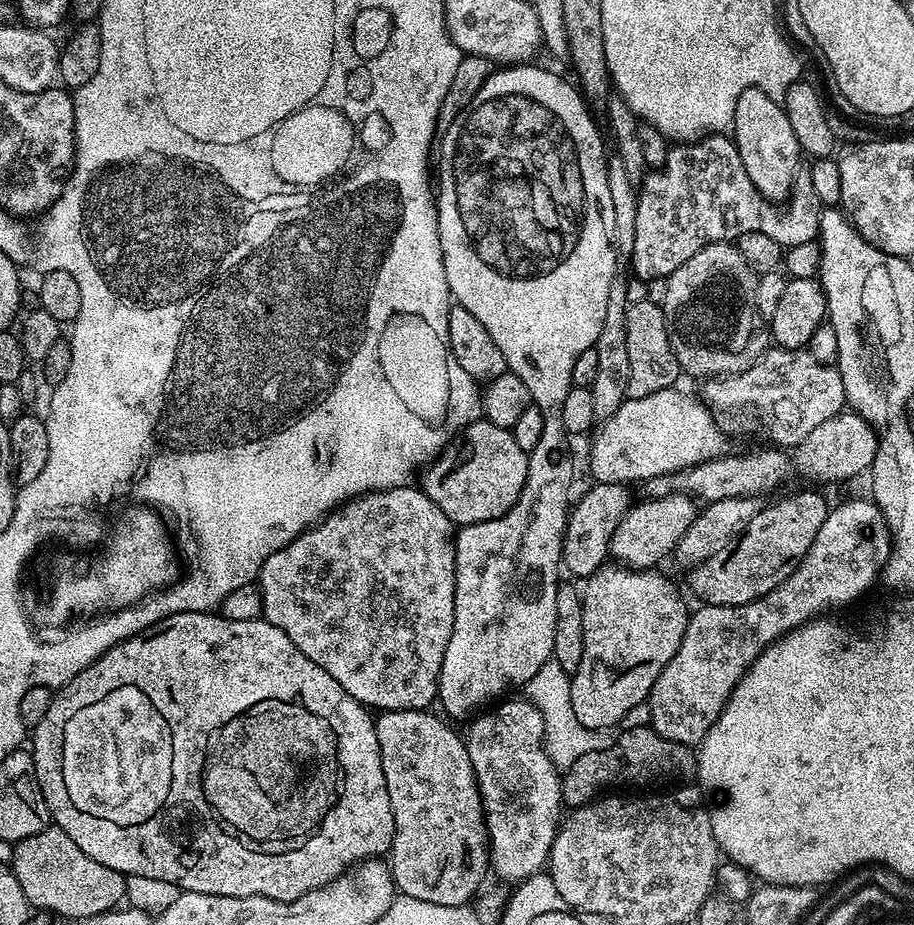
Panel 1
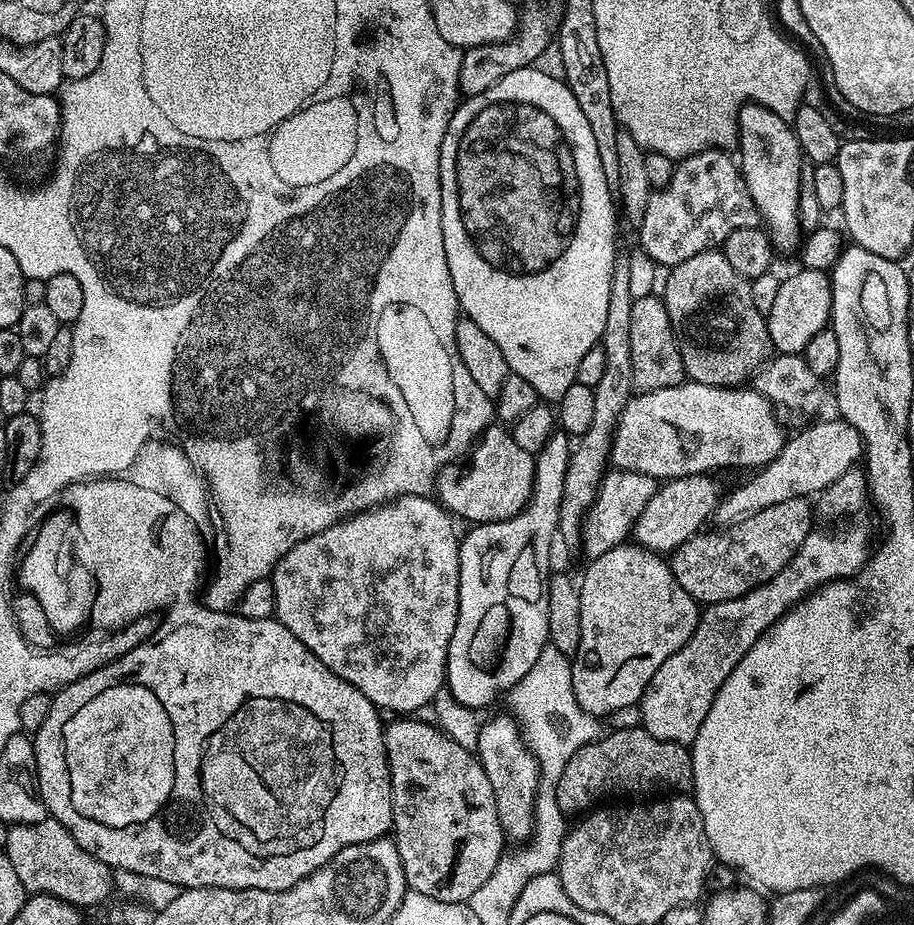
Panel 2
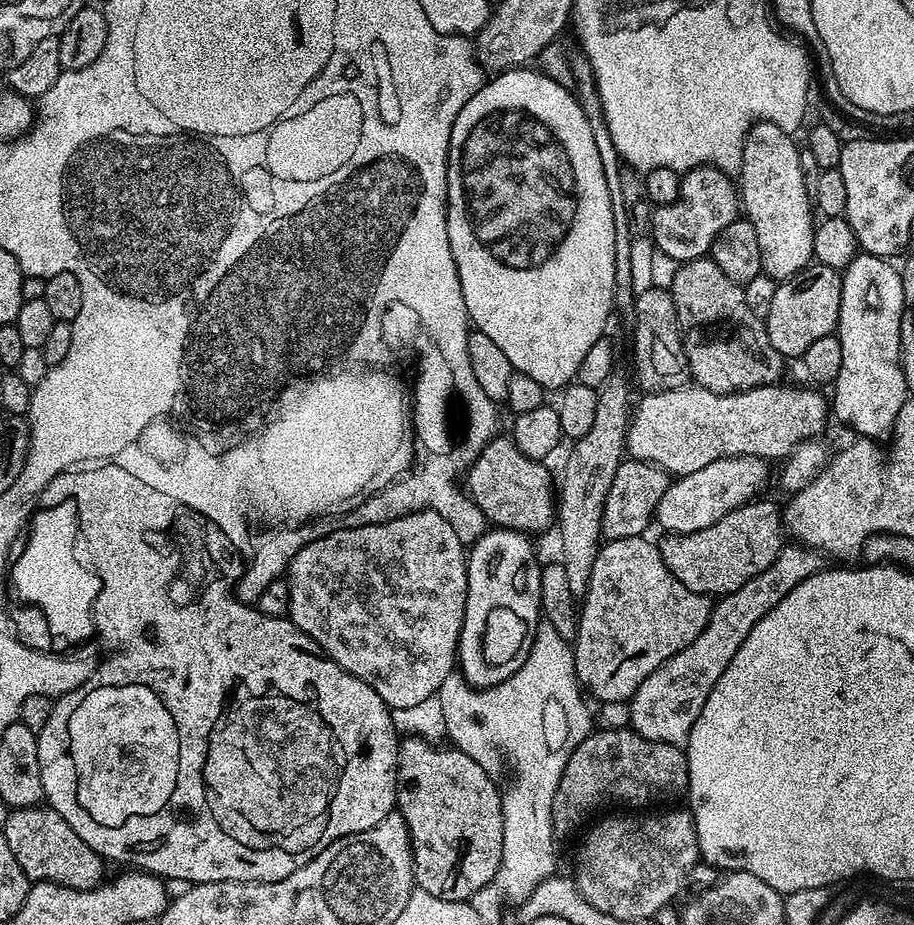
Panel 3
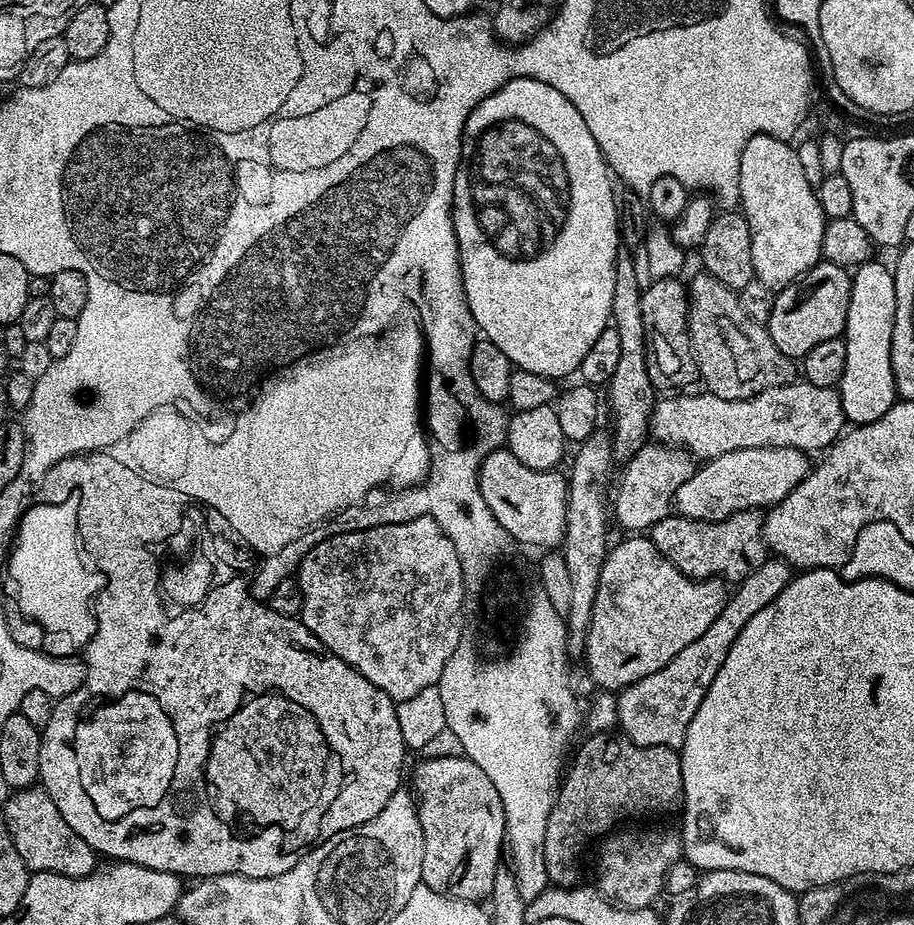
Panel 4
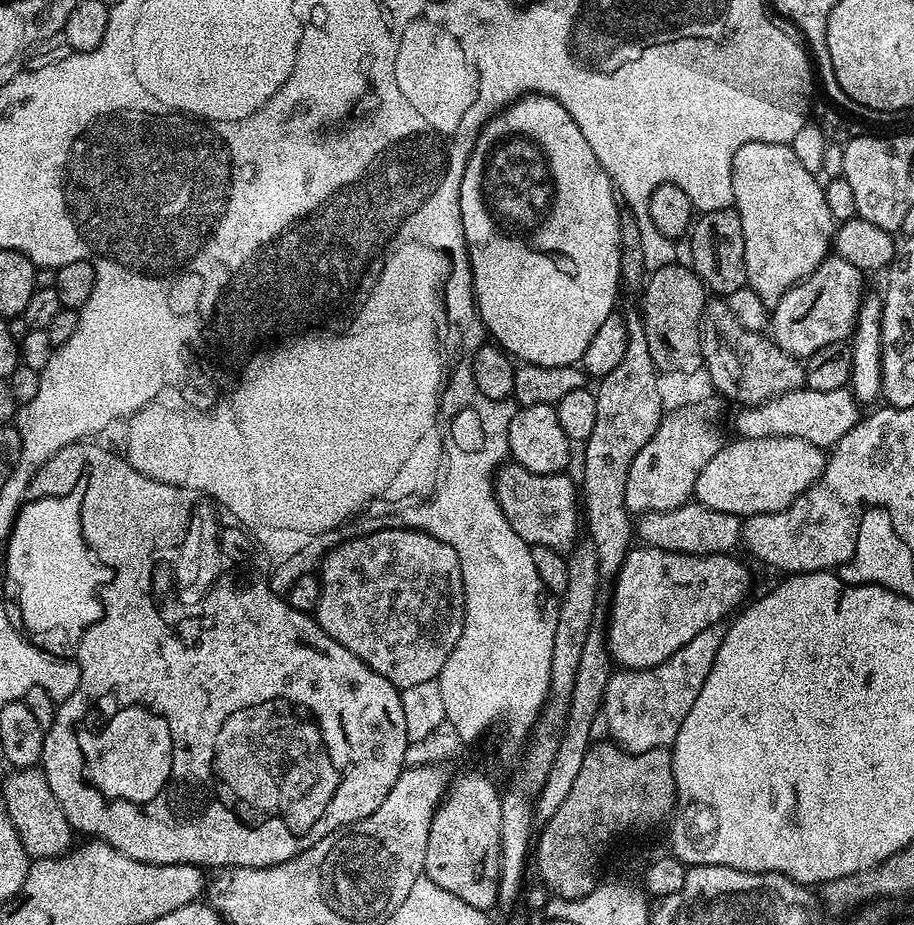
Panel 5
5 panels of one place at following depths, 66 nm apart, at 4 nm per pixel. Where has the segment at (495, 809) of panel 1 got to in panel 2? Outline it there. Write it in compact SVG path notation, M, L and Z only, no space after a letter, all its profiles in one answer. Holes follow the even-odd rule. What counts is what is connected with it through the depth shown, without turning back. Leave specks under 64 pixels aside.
M502 712L480 727L479 740L475 747L477 759L484 767L494 792L500 826L509 841L524 842L532 835L532 807L536 801L536 787L540 785L540 768L529 751L523 733L515 717Z

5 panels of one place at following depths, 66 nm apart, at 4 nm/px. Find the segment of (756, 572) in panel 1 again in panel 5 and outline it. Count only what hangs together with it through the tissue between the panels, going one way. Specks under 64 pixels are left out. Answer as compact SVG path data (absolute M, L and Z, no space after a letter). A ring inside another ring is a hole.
M689 502L674 510L645 512L635 521L634 532L650 548L661 548L667 552L683 552L685 556L715 556L728 554L732 547L741 543L741 517L729 512L710 510L706 506Z

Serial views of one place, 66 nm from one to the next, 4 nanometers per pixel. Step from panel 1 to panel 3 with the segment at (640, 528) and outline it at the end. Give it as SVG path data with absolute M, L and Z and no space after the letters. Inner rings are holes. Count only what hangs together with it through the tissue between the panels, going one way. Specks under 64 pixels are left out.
M735 456L718 458L718 462L710 462L710 466L694 470L694 474L673 479L658 502L655 523L660 523L665 533L678 536L694 530L706 530L706 526L714 526L714 522L728 512L757 499L768 484L768 468L769 461L757 456Z

